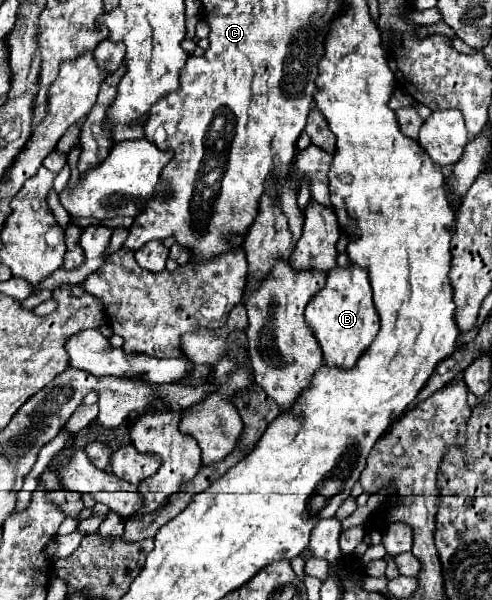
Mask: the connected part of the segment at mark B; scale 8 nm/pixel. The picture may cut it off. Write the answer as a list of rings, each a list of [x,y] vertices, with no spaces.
[[[357,264],[351,268],[335,268],[333,274],[327,276],[327,284],[321,292],[317,292],[305,308],[305,320],[317,338],[323,358],[327,366],[353,368],[361,354],[371,346],[379,332],[379,316],[375,312],[371,300],[371,284],[369,272]]]

